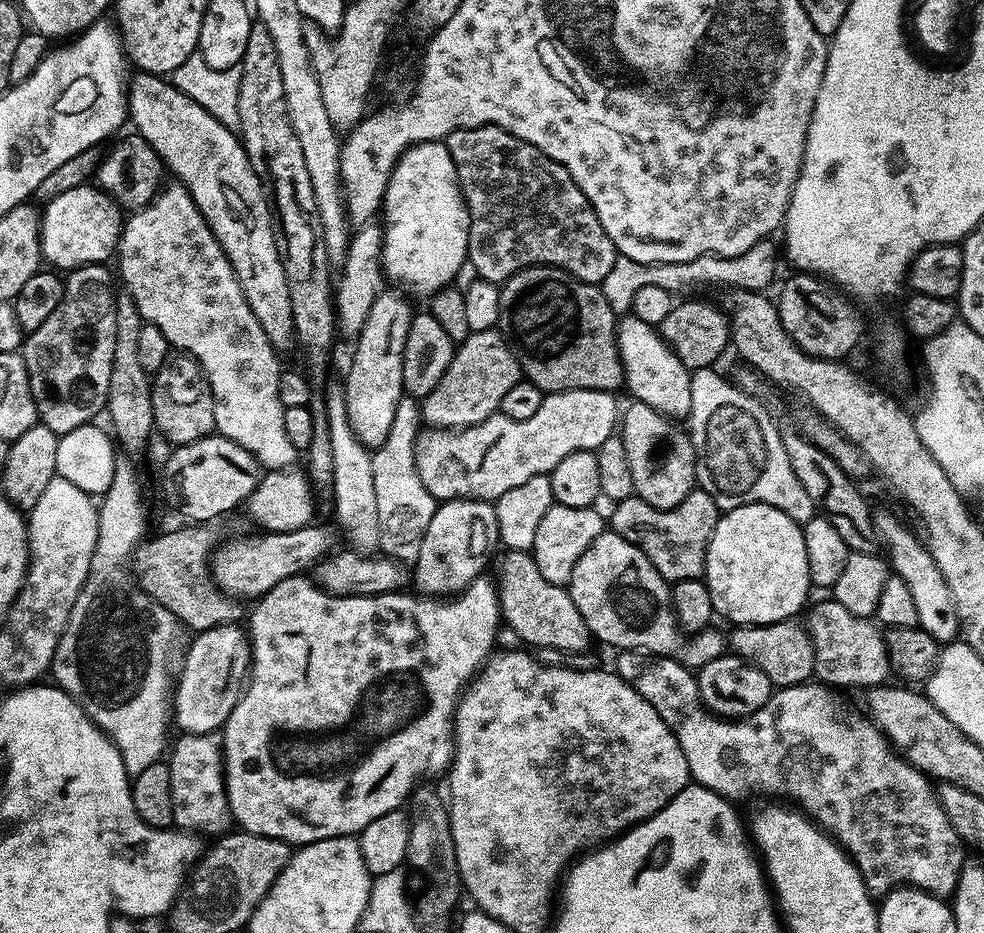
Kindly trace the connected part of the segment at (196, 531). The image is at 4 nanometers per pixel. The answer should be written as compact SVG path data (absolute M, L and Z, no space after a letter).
M196 522L184 526L188 528L176 528L153 540L145 539L136 545L134 553L139 591L170 610L170 614L174 614L185 629L192 628L193 633L205 632L223 624L234 624L241 619L241 605L220 591L212 578L210 561L222 540L216 526L212 522Z

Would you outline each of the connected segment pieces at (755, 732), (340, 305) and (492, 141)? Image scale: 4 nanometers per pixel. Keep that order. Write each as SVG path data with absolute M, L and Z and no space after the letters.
M631 650L621 651L617 656L620 657L614 665L615 671L634 686L634 690L658 710L662 722L670 726L686 754L688 774L695 783L733 802L752 795L791 802L811 816L855 860L873 897L883 898L901 886L920 888L941 898L953 895L966 865L966 845L941 806L933 781L905 760L871 719L863 711L855 712L840 697L843 695L839 691L819 682L776 688L766 706L754 715L721 718L705 708L700 698L699 679L671 656Z
M379 223L362 224L355 229L348 241L348 253L338 281L334 286L334 309L336 311L337 331L349 340L360 335L366 318L369 317L370 307L374 304L381 290L385 287L386 277L383 266L384 230Z
M493 124L454 130L446 137L446 143L472 219L468 264L479 279L500 286L524 268L537 266L560 268L575 279L594 285L599 285L606 274L610 274L610 266L614 266L618 255L614 242L610 242L610 234L602 230L602 222L598 222L598 214L590 206L586 194L582 194L561 164L542 154L542 150L530 142Z

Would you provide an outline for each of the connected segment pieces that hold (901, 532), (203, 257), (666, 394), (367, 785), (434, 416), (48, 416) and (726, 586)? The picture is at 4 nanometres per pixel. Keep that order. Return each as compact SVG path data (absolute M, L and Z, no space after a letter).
M890 512L875 513L874 527L879 547L885 548L883 551L891 571L902 578L902 582L906 582L910 590L910 598L918 614L918 627L930 634L930 638L934 638L941 646L953 643L961 635L958 610L954 606L954 598L950 598L950 586L946 586L942 570L938 570L921 537L915 531L912 533L906 525L900 524L899 518Z
M179 182L165 183L161 187L159 193L144 208L137 208L131 213L132 216L123 221L122 231L120 234L120 243L118 245L118 260L120 256L120 276L124 279L127 295L138 306L140 317L147 323L158 326L158 330L162 330L162 334L166 334L169 345L173 349L186 352L199 361L200 368L204 372L205 378L208 380L209 388L213 394L213 416L215 422L215 431L219 435L230 438L230 442L238 442L238 446L242 446L242 450L250 450L250 454L254 454L254 458L260 464L261 469L275 470L277 468L290 468L297 463L296 456L298 450L294 446L294 442L290 442L290 438L286 434L286 426L282 422L284 417L284 407L282 406L282 398L278 398L278 378L282 371L282 365L278 357L277 349L268 343L266 334L262 330L262 326L258 322L258 318L254 318L254 314L250 310L250 306L246 302L246 298L242 294L242 286L238 282L238 278L234 274L234 270L230 266L230 262L226 258L226 254L222 250L222 246L214 238L214 234L210 230L210 226L206 222L206 218L202 218L202 214L198 210L198 206L192 200L192 196L188 193L188 189Z
M634 315L624 319L619 321L616 330L616 345L624 367L624 383L627 391L632 391L631 399L658 410L663 416L687 418L690 414L692 372L653 325L642 322Z
M307 575L291 576L282 582L278 582L278 586L274 586L265 596L259 597L255 601L256 609L252 612L252 621L246 624L247 631L250 633L252 641L252 666L250 675L246 681L246 687L240 693L240 700L237 702L234 710L230 714L230 718L224 723L222 729L222 747L226 757L226 783L228 786L228 805L232 810L233 821L243 831L250 834L258 834L266 838L274 838L286 842L290 846L303 846L305 844L313 844L319 840L326 838L334 838L335 836L350 836L360 833L366 826L370 826L370 822L374 822L374 818L382 818L382 814L390 814L397 811L401 807L400 804L409 799L413 795L414 789L421 783L423 776L436 776L447 773L449 771L452 759L454 757L454 721L456 718L456 705L469 684L472 683L477 672L484 667L485 660L493 655L494 649L497 647L496 632L502 625L502 617L500 610L500 594L497 591L497 585L491 580L487 580L487 575L480 575L469 588L451 598L433 598L423 594L411 594L407 596L407 591L387 592L386 594L378 594L377 596L335 596L329 592L323 592L317 584L313 584Z
M487 328L481 332L469 332L465 340L459 341L458 347L453 351L452 361L446 374L442 374L442 382L438 382L438 386L434 386L434 390L430 390L430 394L423 397L422 420L425 425L459 430L474 426L499 413L502 397L522 378L520 357L506 336L505 340L500 330Z
M87 264L81 268L73 268L63 277L64 293L62 294L62 302L54 309L54 314L50 314L50 318L46 318L46 322L42 322L42 326L38 326L38 330L27 333L22 340L22 355L24 358L24 366L28 373L28 381L30 382L30 394L32 401L36 407L36 415L39 423L50 426L50 430L54 430L56 435L61 437L70 430L78 430L78 426L93 423L97 419L96 415L105 411L108 402L108 391L110 390L110 366L114 362L114 334L116 333L116 298L117 289L112 289L112 276L107 272L104 264Z
M747 504L727 509L714 526L714 534L706 550L702 579L710 590L713 609L719 615L721 612L726 619L733 620L733 625L773 624L793 619L797 615L795 612L809 603L808 592L812 588L803 527L769 504Z

